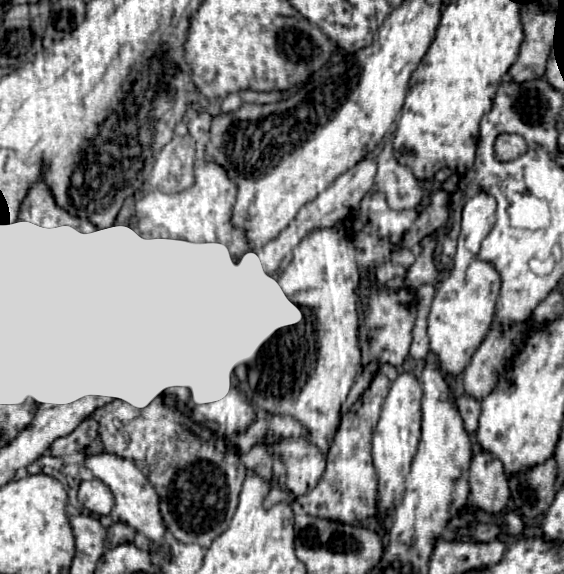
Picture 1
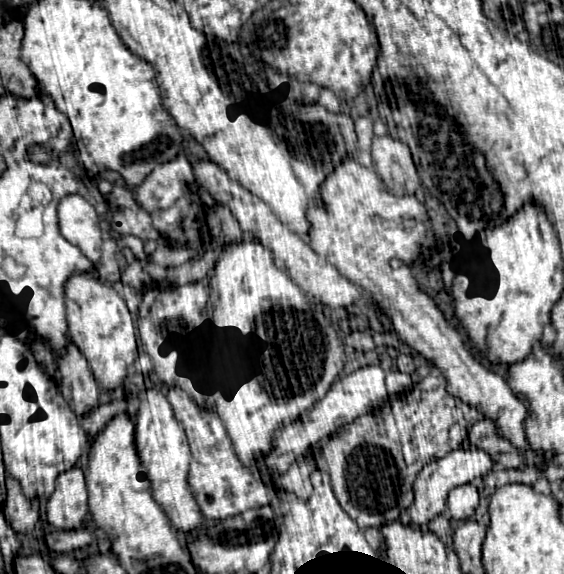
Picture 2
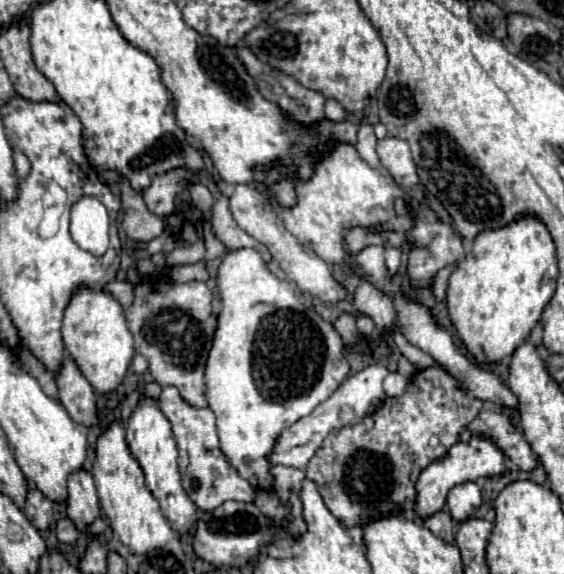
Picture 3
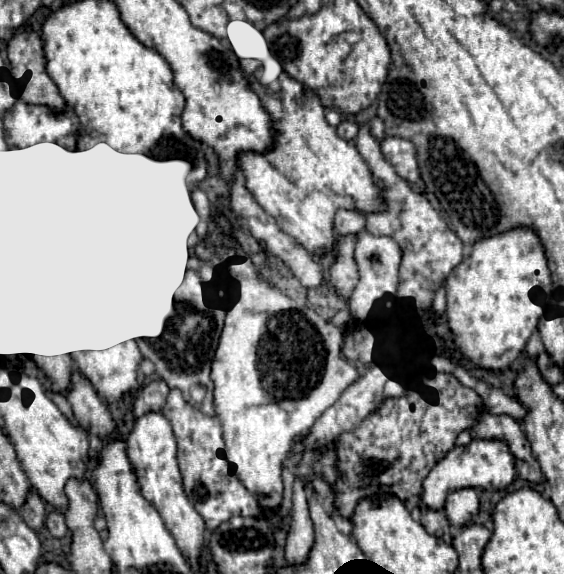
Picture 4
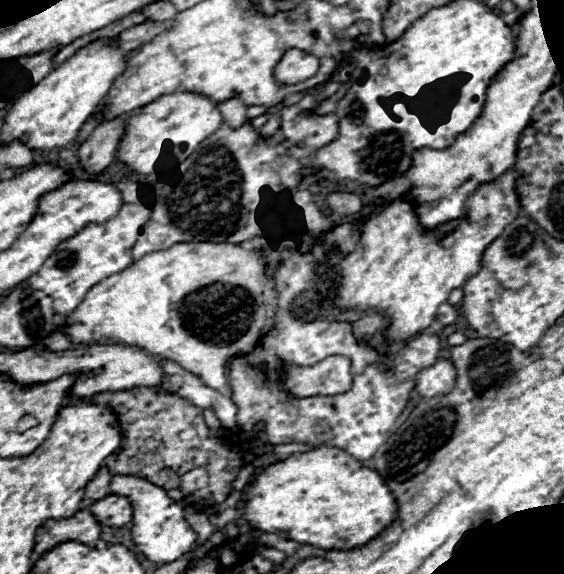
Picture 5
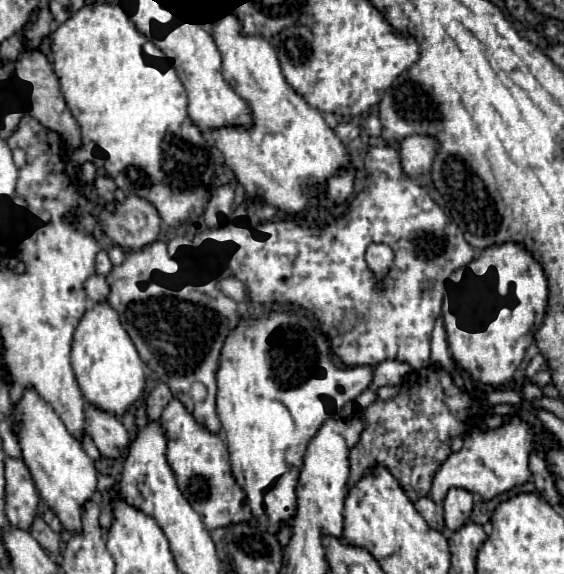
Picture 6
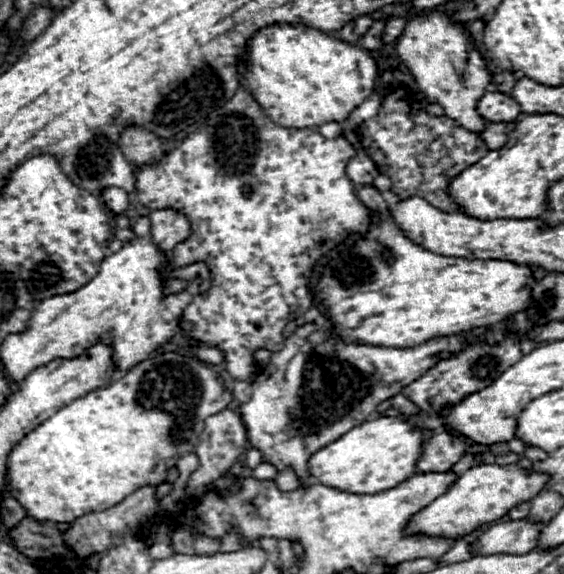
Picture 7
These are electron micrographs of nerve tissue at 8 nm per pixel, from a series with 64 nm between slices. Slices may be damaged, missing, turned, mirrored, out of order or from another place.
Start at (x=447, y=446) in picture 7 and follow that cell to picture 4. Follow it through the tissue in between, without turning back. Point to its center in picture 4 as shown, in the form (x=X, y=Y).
(x=90, y=413)

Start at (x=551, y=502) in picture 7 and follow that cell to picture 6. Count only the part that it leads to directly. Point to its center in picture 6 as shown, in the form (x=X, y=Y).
(x=51, y=542)

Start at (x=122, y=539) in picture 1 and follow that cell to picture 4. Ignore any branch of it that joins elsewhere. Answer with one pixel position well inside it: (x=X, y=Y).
(x=436, y=523)

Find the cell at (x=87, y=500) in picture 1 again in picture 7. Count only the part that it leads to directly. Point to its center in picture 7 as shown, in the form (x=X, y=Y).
(x=494, y=106)

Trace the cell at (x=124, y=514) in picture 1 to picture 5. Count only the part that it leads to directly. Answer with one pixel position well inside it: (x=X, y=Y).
(x=160, y=531)

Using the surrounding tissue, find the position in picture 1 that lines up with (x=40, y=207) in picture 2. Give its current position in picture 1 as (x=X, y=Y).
(x=514, y=199)

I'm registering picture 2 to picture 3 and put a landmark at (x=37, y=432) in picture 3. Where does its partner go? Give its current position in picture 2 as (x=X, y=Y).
(x=36, y=437)

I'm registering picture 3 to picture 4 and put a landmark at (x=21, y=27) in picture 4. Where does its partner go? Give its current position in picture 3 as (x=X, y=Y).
(x=13, y=28)

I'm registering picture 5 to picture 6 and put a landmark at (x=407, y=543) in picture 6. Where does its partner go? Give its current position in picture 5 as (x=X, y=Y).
(x=67, y=468)

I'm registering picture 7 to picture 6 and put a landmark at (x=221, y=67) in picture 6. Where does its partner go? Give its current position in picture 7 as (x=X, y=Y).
(x=64, y=355)

